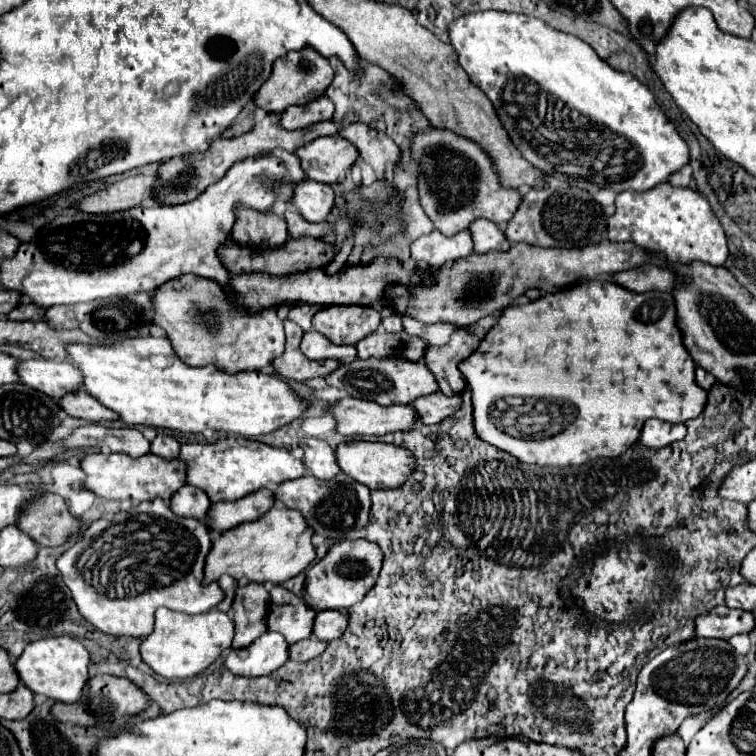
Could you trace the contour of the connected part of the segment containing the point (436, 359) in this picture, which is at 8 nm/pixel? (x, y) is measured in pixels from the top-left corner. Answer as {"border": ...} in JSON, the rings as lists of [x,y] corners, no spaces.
{"border":[[[455,330],[451,340],[445,346],[429,346],[425,354],[425,362],[429,370],[435,374],[439,390],[445,396],[455,396],[465,390],[465,378],[461,376],[457,364],[473,354],[479,346],[479,338],[471,336],[467,330]]]}

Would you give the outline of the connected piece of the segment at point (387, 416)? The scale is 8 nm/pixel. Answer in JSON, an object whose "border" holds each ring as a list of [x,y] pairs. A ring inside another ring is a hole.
{"border":[[[351,396],[339,398],[331,406],[337,420],[337,432],[343,436],[383,436],[413,428],[417,414],[413,406],[379,406],[371,400],[357,400]]]}

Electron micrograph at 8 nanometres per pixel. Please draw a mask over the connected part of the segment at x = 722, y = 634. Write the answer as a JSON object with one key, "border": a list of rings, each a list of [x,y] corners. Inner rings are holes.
{"border":[[[725,606],[713,608],[709,614],[699,614],[695,620],[697,638],[721,638],[729,640],[735,634],[751,632],[755,628],[755,618],[751,612],[737,612]]]}

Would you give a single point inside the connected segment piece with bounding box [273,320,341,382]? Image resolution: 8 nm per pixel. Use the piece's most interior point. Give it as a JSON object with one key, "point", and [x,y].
{"point":[292,365]}

